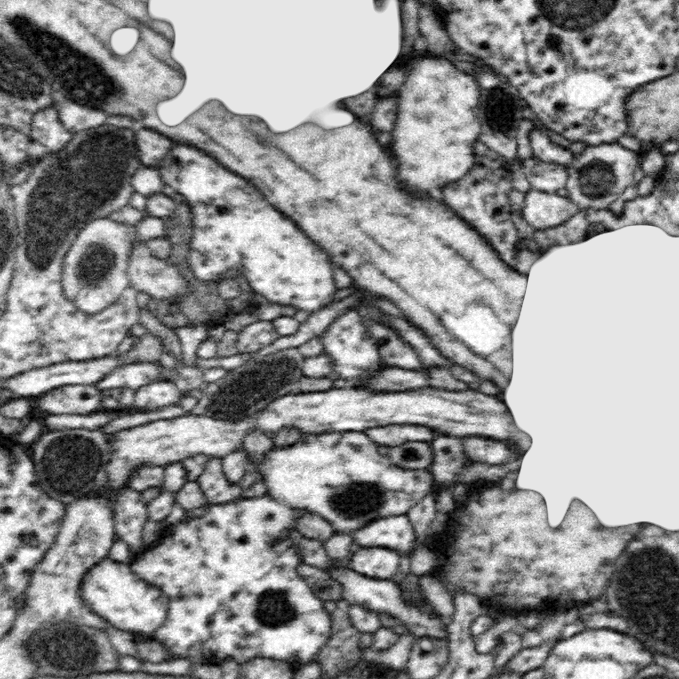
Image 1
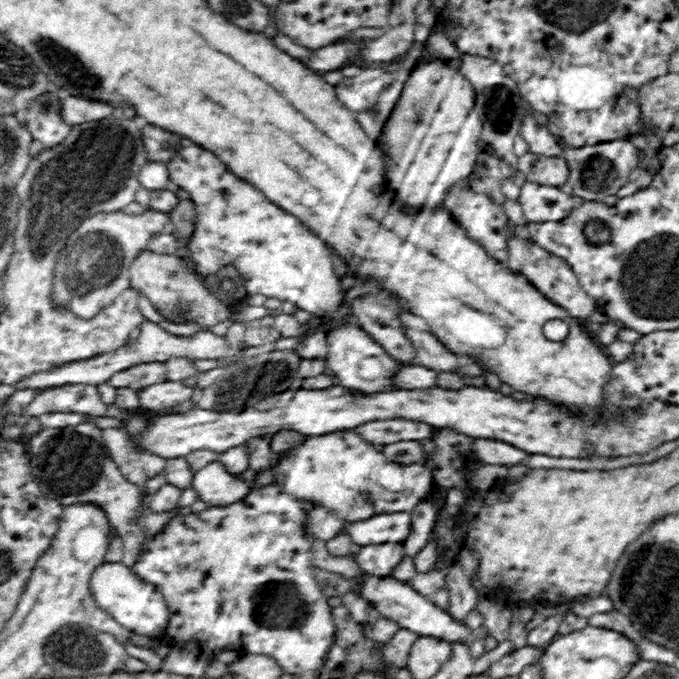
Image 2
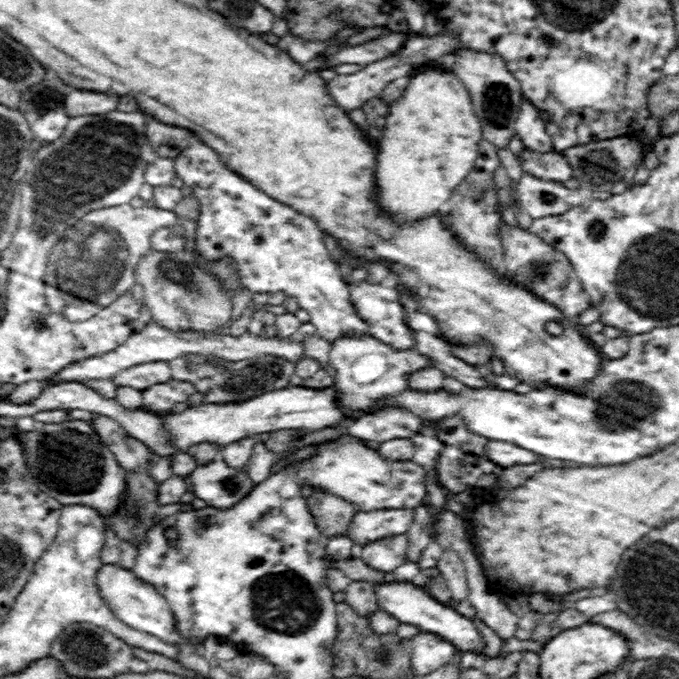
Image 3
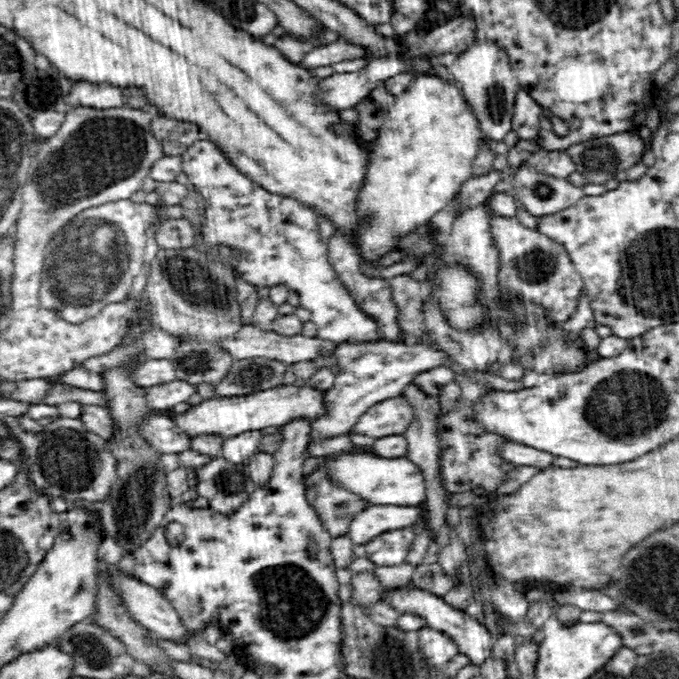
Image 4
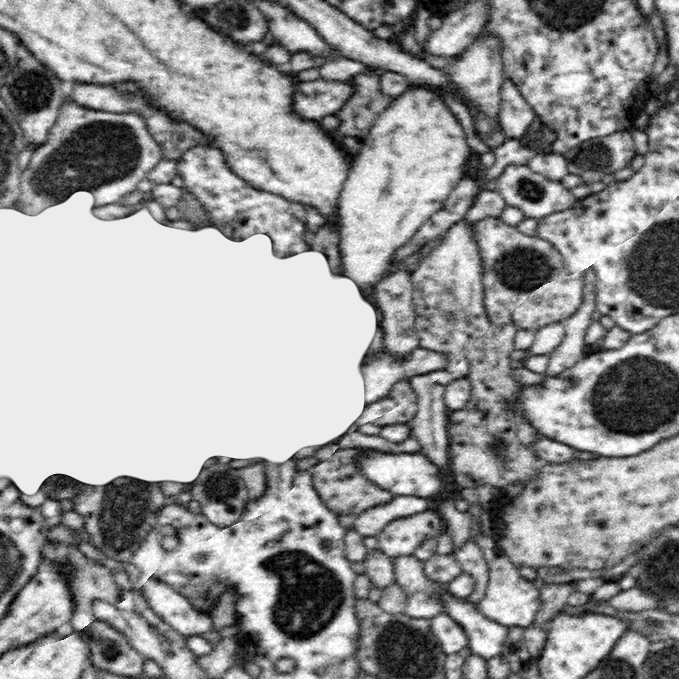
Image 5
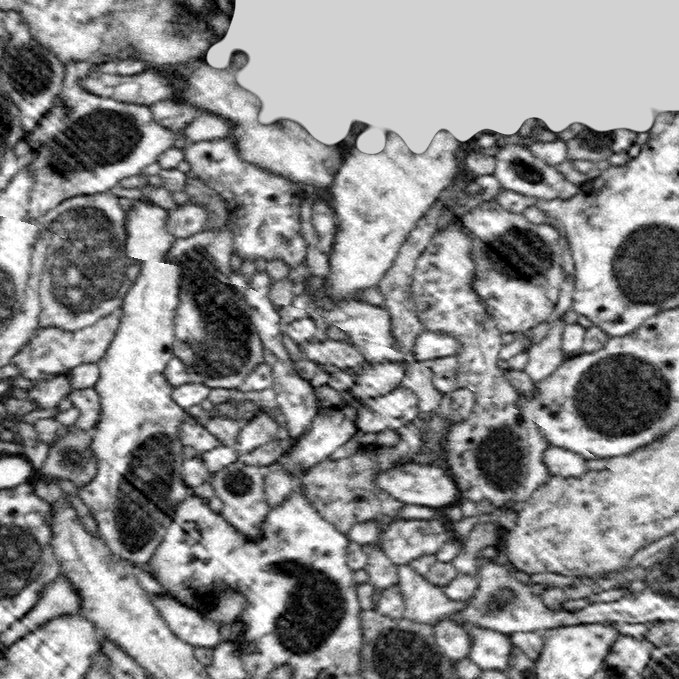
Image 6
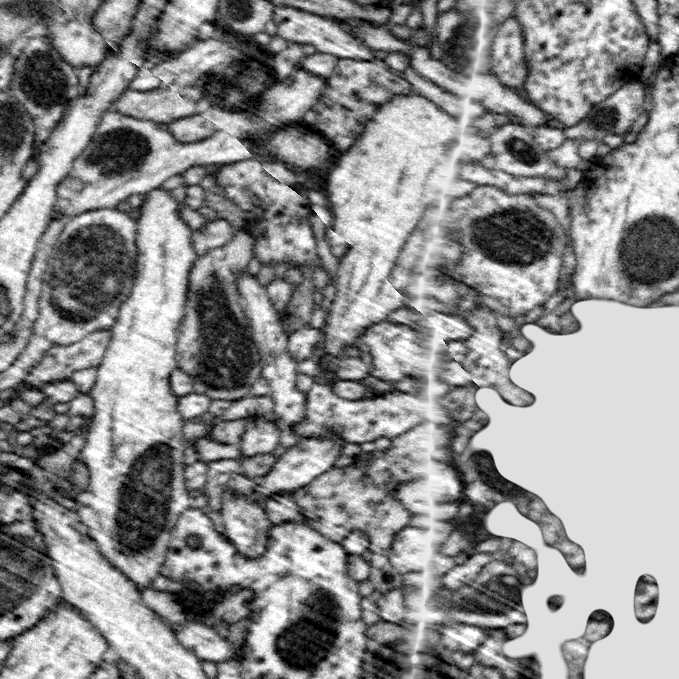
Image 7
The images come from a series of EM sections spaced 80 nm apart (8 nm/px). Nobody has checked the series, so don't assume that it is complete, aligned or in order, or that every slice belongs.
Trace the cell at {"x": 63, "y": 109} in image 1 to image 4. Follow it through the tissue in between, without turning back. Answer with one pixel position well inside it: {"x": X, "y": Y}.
{"x": 84, "y": 95}

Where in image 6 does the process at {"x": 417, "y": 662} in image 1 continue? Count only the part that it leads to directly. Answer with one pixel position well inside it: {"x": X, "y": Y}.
{"x": 455, "y": 643}

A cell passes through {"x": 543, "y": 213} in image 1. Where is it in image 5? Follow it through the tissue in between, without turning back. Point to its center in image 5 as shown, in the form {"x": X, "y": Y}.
{"x": 537, "y": 198}

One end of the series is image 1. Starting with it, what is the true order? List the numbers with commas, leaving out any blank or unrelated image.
1, 2, 3, 4, 5, 6, 7

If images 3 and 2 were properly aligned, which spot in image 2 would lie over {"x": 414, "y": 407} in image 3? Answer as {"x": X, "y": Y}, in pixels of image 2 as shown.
{"x": 414, "y": 407}

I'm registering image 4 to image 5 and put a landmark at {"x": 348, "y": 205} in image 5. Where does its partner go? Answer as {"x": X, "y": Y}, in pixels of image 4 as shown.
{"x": 357, "y": 198}

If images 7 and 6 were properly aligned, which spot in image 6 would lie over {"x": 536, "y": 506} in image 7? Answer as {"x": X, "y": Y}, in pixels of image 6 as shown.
{"x": 535, "y": 508}

